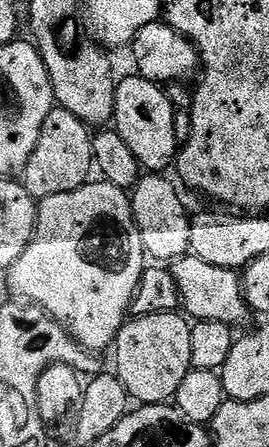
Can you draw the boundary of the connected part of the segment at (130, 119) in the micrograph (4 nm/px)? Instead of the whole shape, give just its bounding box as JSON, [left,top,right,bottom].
[114,74,177,174]

